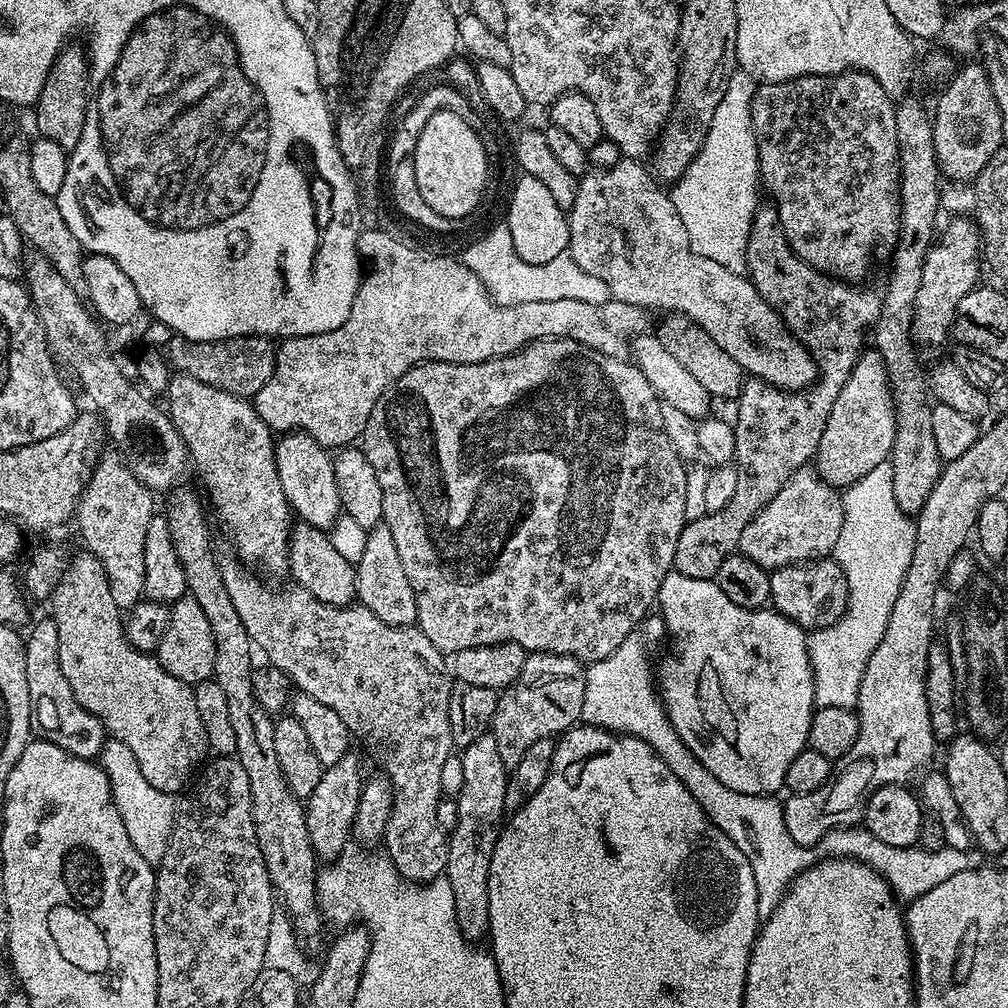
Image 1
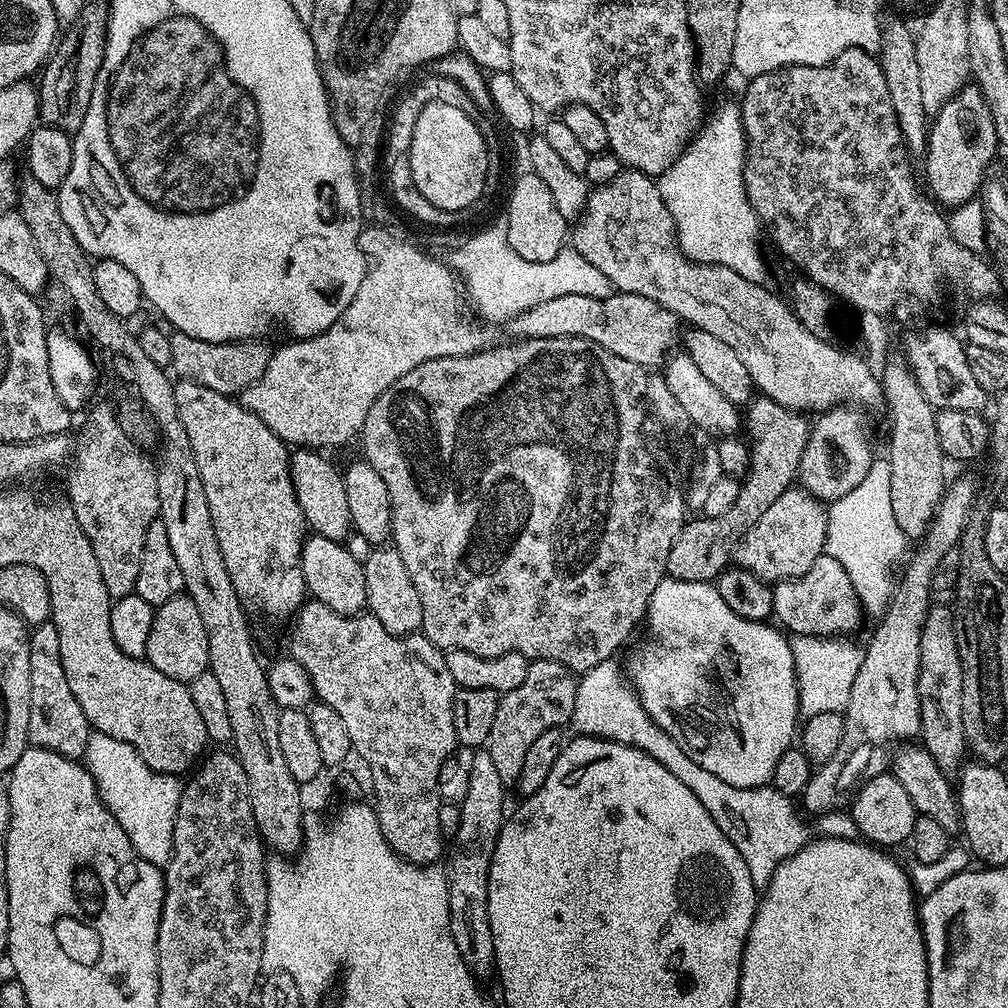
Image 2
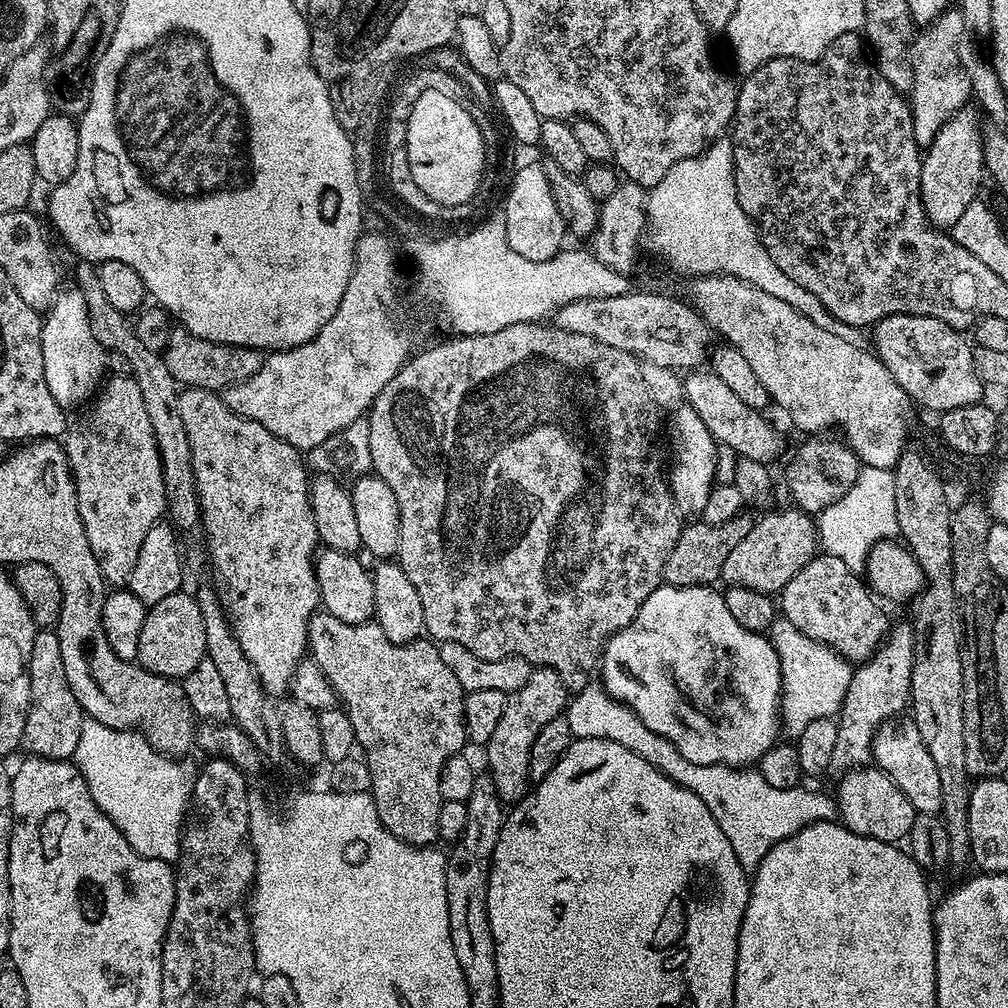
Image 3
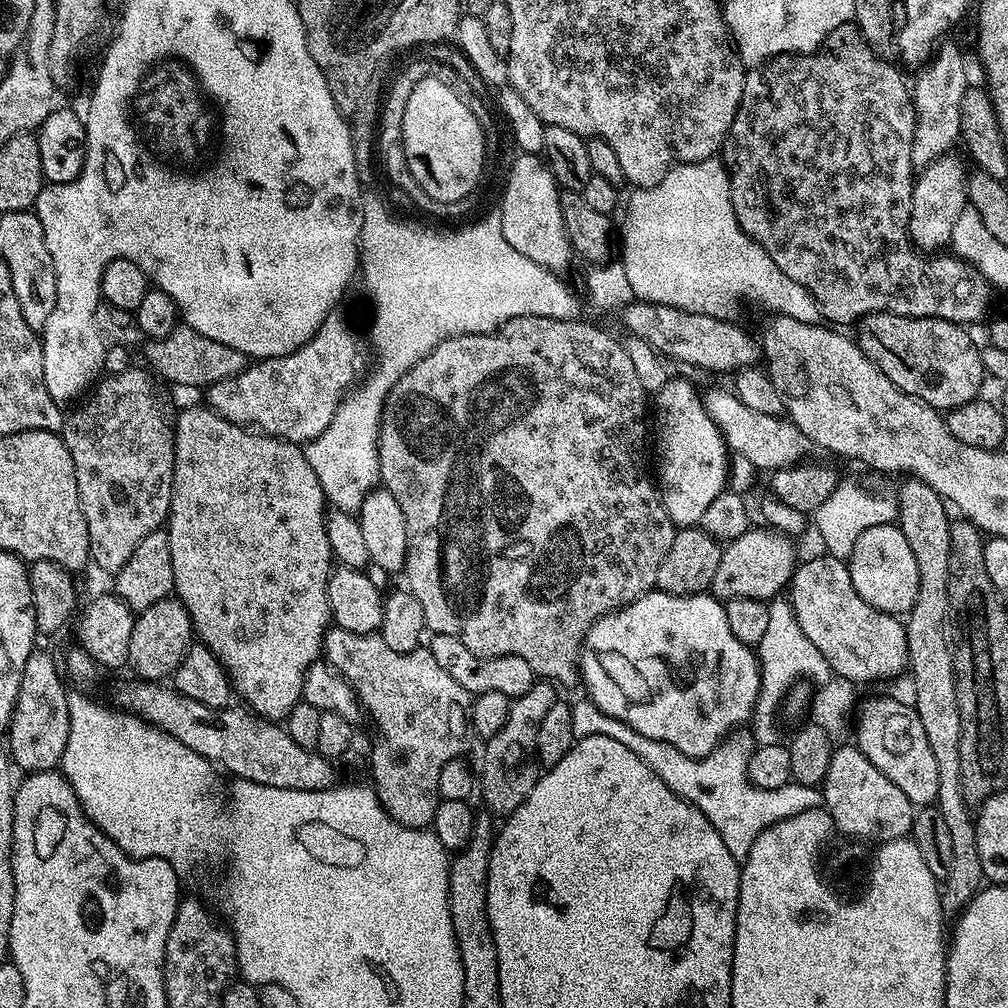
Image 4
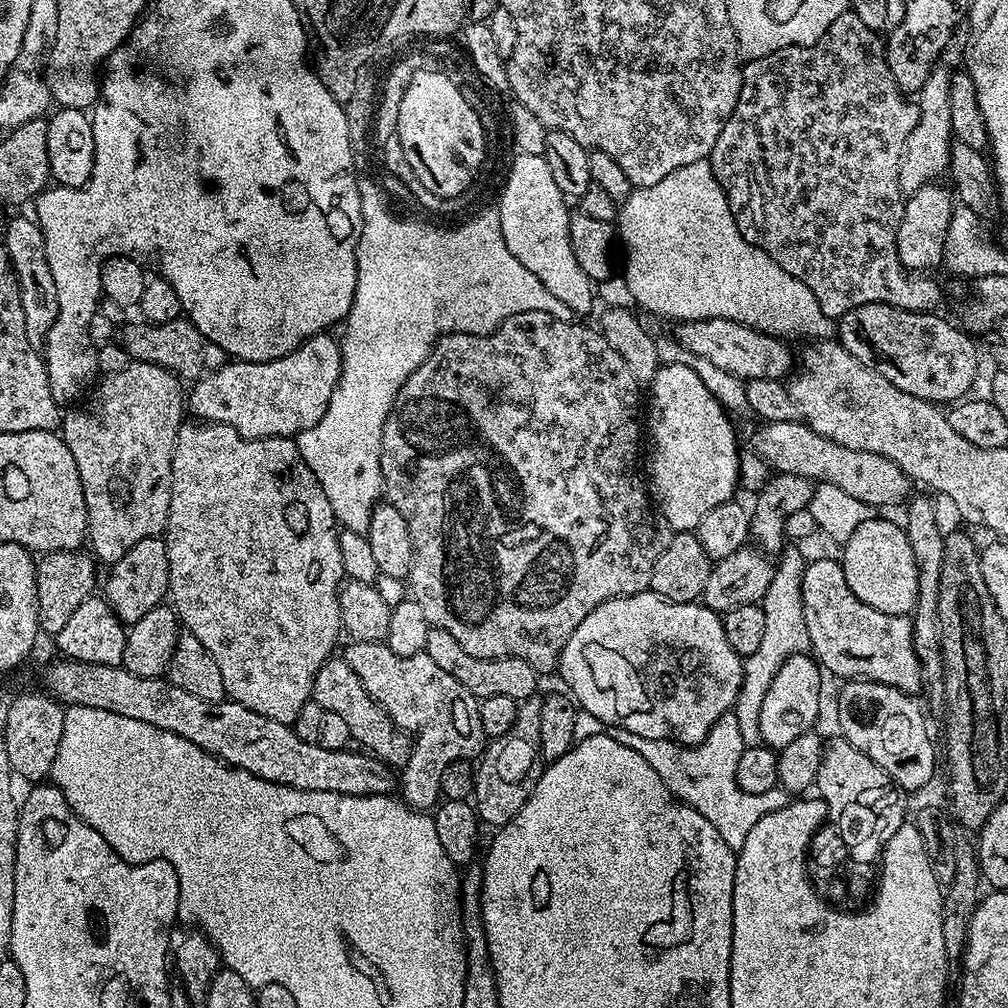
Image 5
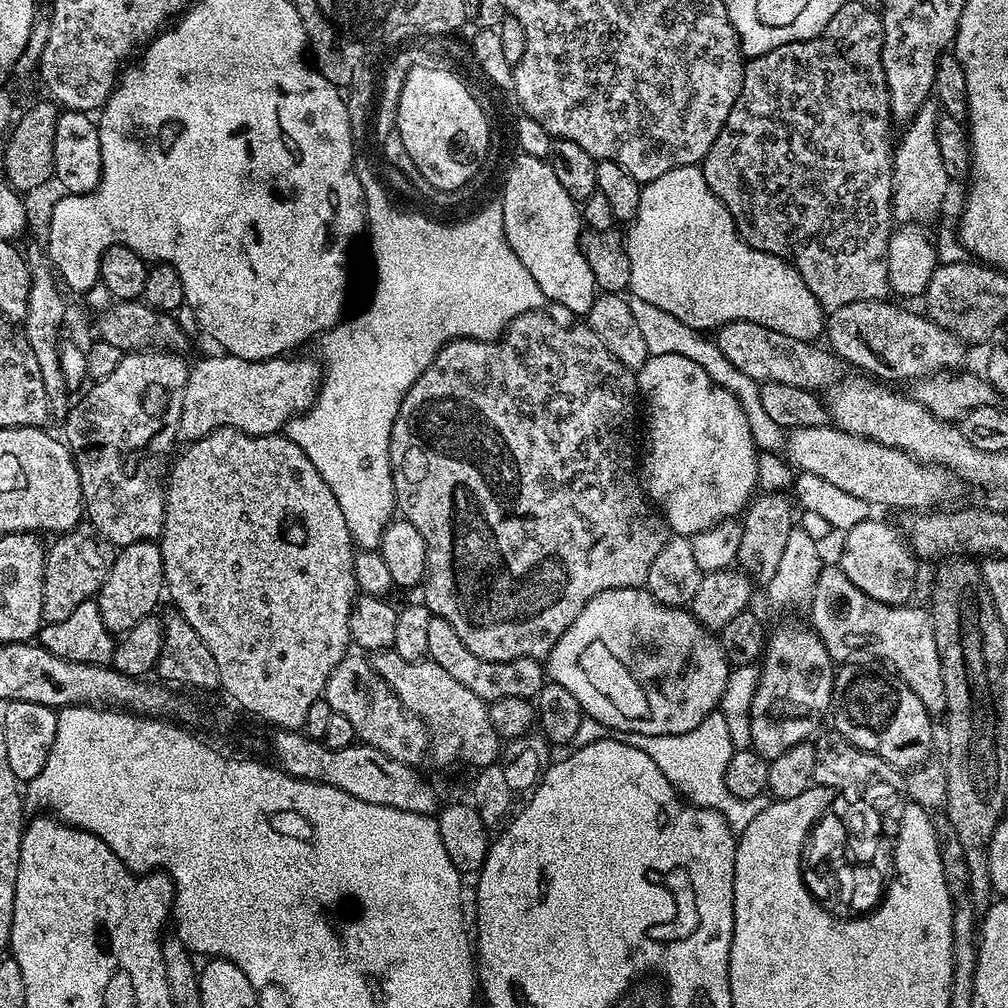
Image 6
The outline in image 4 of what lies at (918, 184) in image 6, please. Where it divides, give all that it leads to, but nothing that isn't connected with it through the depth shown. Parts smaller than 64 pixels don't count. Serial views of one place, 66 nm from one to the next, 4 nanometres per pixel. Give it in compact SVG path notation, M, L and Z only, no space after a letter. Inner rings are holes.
M944 42L932 53L932 59L923 65L915 73L916 81L911 81L910 91L912 93L912 105L916 111L916 125L914 126L914 142L910 146L910 158L913 169L919 170L934 162L938 158L949 155L951 148L960 140L960 118L962 116L962 94L970 86L968 75L964 69L965 53L960 53L960 48L956 44Z

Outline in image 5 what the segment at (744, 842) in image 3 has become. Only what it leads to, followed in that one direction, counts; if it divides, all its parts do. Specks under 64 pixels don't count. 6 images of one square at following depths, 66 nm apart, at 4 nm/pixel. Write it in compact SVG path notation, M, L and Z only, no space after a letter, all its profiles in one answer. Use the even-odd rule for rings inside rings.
M583 710L577 711L574 718L574 738L577 742L602 735L614 738L614 742L622 742L622 746L630 746L630 750L642 754L642 758L646 758L646 762L650 762L654 774L658 774L658 778L662 778L662 782L670 789L673 796L678 800L683 800L694 810L698 810L698 814L702 814L706 818L706 822L710 822L710 826L714 826L714 830L718 830L722 842L726 842L726 846L730 846L733 850L739 850L742 842L746 842L750 830L754 830L754 825L758 823L758 818L790 803L789 793L779 786L766 790L766 794L746 794L746 790L742 790L738 786L736 781L738 760L742 758L746 745L742 742L742 730L738 730L738 718L735 711L727 712L722 718L718 718L718 722L714 722L708 737L701 744L691 746L677 744L675 740L642 738L642 734L630 734L630 730L625 728L619 728L613 724L605 725L598 718L594 718L594 714Z

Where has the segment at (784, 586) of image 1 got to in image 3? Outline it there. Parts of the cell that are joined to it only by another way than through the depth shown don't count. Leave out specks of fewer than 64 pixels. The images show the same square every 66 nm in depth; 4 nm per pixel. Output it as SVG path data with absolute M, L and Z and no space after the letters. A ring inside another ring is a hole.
M817 554L810 562L806 562L806 566L802 566L802 570L798 570L798 574L794 574L794 578L790 578L790 582L786 582L786 586L778 594L778 608L783 619L788 620L794 630L798 630L806 638L814 638L814 642L826 645L849 664L859 666L876 653L890 627L887 614L872 600L876 601L868 584L857 573L852 572L850 566L842 562L842 558Z

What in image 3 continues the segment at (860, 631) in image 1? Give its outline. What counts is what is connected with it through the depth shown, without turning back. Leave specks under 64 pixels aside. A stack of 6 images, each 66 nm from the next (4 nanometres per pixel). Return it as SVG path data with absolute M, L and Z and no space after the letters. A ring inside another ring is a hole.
M861 467L858 482L854 482L834 506L822 510L815 525L819 547L829 556L842 558L852 572L863 573L872 547L881 540L892 540L898 533L892 469ZM805 636L796 642L796 650L788 650L786 664L780 664L780 706L778 720L782 732L788 738L795 738L818 718L832 718L837 715L846 698L846 686L850 686L854 668L827 648L824 644L814 642L814 638Z

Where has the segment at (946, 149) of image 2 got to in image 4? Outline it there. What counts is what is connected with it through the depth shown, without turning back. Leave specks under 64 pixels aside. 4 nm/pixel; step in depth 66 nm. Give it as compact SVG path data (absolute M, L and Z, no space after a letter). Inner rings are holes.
M955 154L938 158L919 169L912 185L912 205L908 223L908 239L919 251L936 254L949 247L958 217L961 216L964 208L969 207L969 175L969 169L964 169L963 162Z

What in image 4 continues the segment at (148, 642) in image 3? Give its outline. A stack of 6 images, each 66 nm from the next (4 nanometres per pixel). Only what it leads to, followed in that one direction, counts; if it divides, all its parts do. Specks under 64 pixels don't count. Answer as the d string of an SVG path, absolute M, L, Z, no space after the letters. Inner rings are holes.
M175 598L159 600L154 602L154 606L146 606L146 610L139 612L136 617L134 634L130 634L130 658L127 667L133 668L136 671L133 673L139 679L167 681L193 643L192 619L183 602Z

